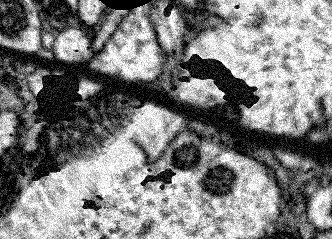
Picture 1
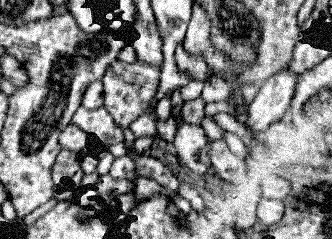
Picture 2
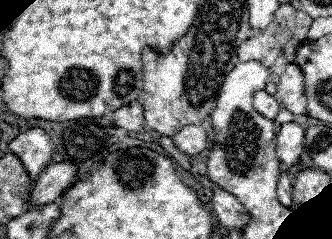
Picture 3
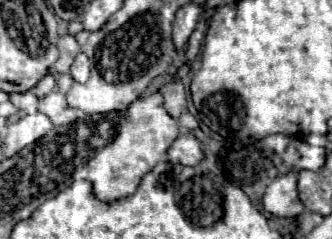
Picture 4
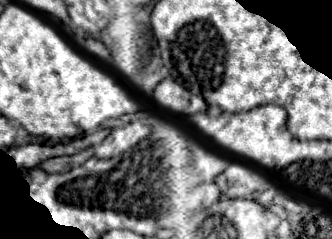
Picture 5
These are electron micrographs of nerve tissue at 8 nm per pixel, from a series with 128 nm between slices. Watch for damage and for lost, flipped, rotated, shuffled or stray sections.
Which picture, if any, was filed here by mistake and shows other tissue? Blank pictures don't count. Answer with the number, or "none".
2

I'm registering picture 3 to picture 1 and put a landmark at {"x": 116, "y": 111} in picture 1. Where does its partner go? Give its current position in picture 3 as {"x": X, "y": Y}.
{"x": 203, "y": 84}

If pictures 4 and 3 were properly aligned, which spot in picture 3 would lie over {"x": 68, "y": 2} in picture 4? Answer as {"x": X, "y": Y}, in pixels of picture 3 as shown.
{"x": 318, "y": 139}

